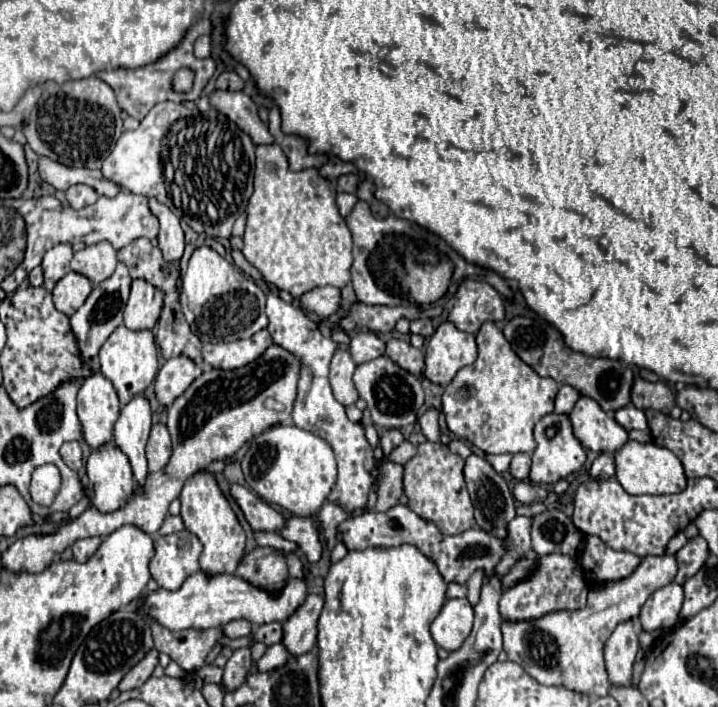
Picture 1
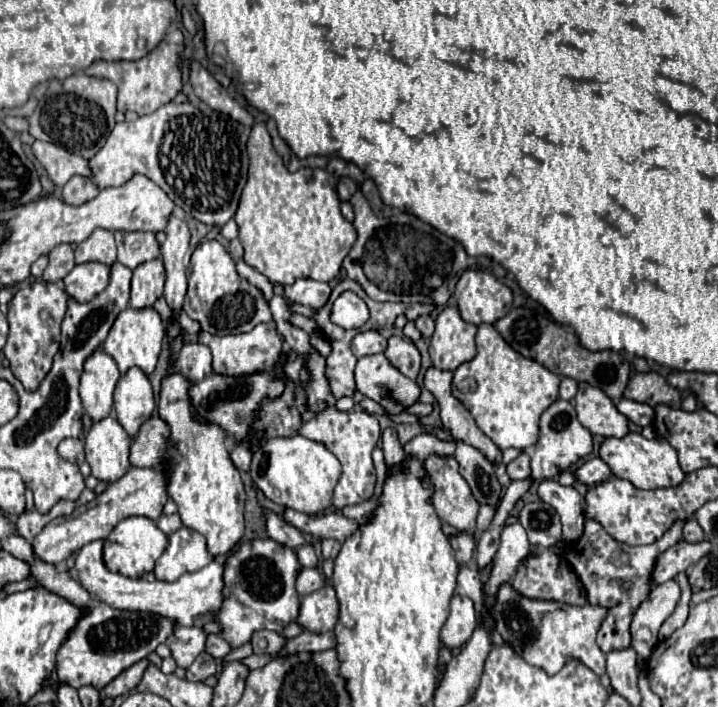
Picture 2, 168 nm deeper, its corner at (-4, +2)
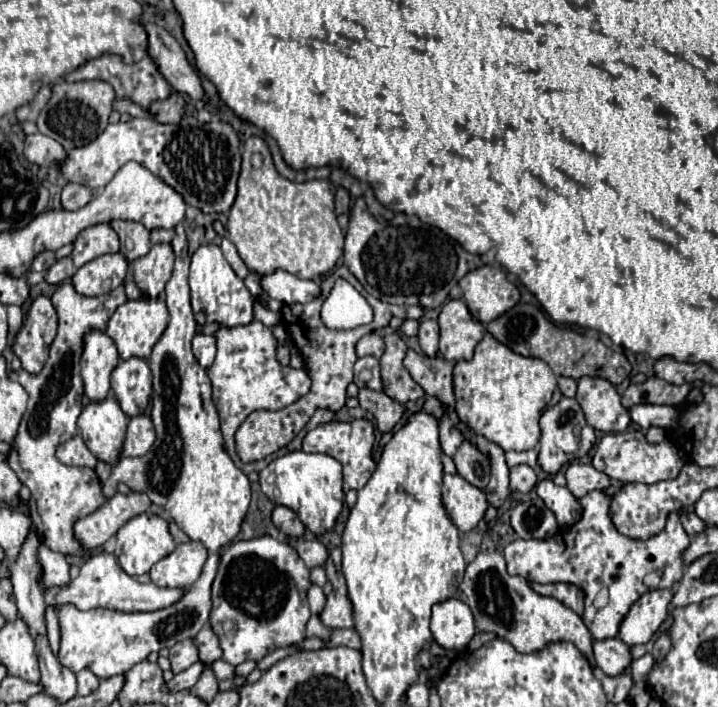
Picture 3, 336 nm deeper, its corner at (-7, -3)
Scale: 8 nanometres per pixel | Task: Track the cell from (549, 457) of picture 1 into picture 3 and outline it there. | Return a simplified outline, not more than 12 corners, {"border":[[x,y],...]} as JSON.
{"border":[[575,398],[541,416],[537,464],[549,476],[595,446]]}

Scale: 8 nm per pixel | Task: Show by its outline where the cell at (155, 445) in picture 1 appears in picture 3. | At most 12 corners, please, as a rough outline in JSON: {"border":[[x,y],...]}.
{"border":[[149,416],[129,420],[121,456],[145,456],[155,442]]}

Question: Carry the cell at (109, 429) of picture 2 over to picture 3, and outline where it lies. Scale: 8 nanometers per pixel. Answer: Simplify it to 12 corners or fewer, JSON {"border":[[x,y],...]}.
{"border":[[91,402],[77,428],[95,458],[121,460],[129,418],[119,402]]}

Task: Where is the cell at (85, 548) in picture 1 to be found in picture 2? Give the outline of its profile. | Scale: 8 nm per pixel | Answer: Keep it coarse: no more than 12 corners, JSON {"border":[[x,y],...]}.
{"border":[[102,541],[78,551],[82,587],[122,611],[202,627],[222,607],[222,565],[178,581],[104,567]]}

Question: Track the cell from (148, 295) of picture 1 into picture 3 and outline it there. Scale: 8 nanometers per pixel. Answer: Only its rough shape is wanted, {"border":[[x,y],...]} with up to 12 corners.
{"border":[[157,244],[131,266],[141,294],[157,298],[173,270],[173,250]]}

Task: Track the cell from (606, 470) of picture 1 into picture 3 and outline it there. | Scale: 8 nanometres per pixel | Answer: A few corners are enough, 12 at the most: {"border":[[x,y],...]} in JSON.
{"border":[[571,462],[567,488],[583,498],[609,488],[609,476],[591,464]]}

